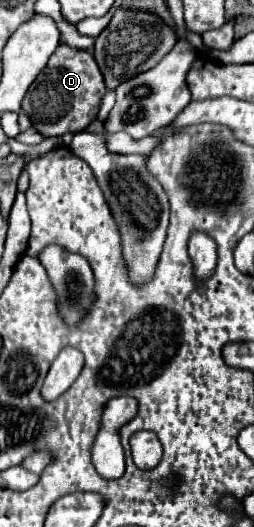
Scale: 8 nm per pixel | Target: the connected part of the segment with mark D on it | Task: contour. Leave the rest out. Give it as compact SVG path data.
M60 45L52 53L48 65L40 71L38 79L30 85L22 103L22 111L30 117L32 127L38 129L44 137L80 133L98 117L104 93L106 85L94 61L94 55L84 49L72 49L68 45Z

